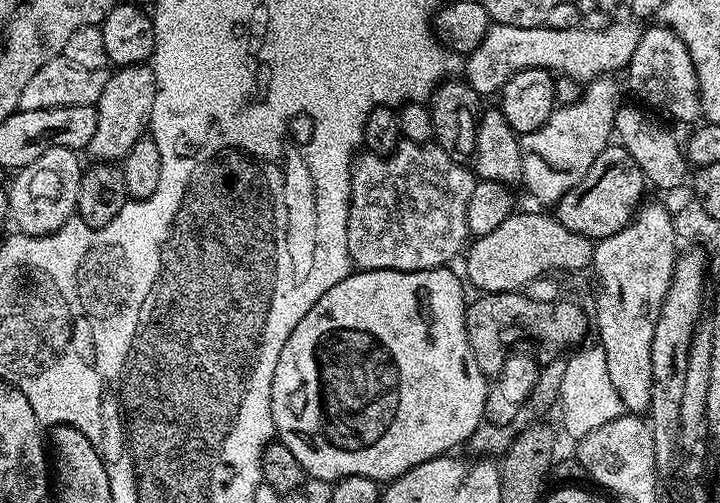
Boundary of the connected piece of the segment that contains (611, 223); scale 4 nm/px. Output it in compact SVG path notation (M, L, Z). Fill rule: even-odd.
M613 142L606 150L602 150L602 154L598 154L598 158L594 158L594 166L590 166L586 178L582 178L580 185L562 194L562 198L554 206L554 215L558 222L562 222L562 226L566 226L566 230L574 230L574 234L582 234L588 240L599 242L610 238L610 234L618 234L618 230L625 228L635 217L645 199L643 198L644 188L646 189L646 181L638 162L631 157L621 143Z

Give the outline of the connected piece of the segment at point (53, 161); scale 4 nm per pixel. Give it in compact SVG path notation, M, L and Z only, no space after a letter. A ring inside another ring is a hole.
M51 148L46 150L34 162L30 162L25 168L19 169L12 180L12 185L6 188L8 194L8 214L13 225L16 224L21 233L26 236L49 236L54 234L60 227L76 216L76 203L78 202L78 186L82 163L75 151L70 148Z

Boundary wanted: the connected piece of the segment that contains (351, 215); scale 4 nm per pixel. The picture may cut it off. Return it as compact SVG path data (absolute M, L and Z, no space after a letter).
M401 139L396 150L388 156L375 156L374 153L365 151L357 155L352 162L352 201L348 207L348 225L346 226L346 238L353 265L360 270L398 270L399 272L417 272L427 268L442 268L451 265L456 255L465 251L470 240L468 223L466 222L466 210L470 206L470 196L474 194L478 180L475 175L459 160L453 160L452 155L441 148L435 142L415 144L409 140Z

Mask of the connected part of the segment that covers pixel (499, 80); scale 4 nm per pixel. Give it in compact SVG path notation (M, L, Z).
M493 23L488 29L486 38L474 51L467 53L462 64L462 76L468 85L481 97L488 98L488 95L499 93L504 87L504 83L514 74L522 70L531 68L546 68L553 74L569 76L581 82L597 80L599 76L616 74L616 71L627 69L634 54L635 47L638 46L641 37L641 29L631 28L628 24L612 24L609 28L571 28L570 30L554 30L547 26L539 28L523 28L522 26L510 26L509 24Z

